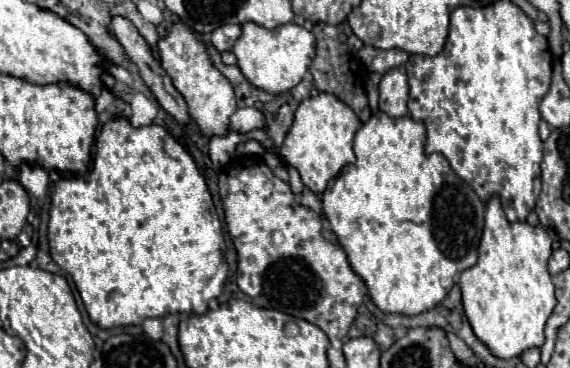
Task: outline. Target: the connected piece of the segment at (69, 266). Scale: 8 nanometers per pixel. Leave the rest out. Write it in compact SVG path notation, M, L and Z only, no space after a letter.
M122 117L112 119L102 127L100 137L96 139L96 159L94 159L92 171L86 175L70 177L70 179L60 179L54 185L52 205L50 205L50 223L48 223L48 243L50 243L50 255L52 255L54 263L74 279L74 285L76 285L82 301L84 301L84 307L90 315L90 321L102 329L140 325L142 321L146 321L150 317L164 317L168 313L202 315L208 311L210 299L216 299L222 293L226 273L228 273L228 271L224 271L222 225L220 225L212 195L210 195L206 181L200 175L194 159L184 151L184 147L164 127L148 125L148 127L134 129Z

